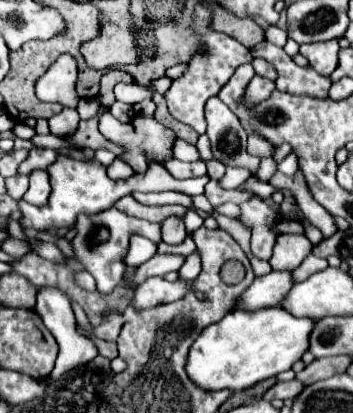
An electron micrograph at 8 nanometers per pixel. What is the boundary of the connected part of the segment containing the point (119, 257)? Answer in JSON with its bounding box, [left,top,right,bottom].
[71,208,159,294]

